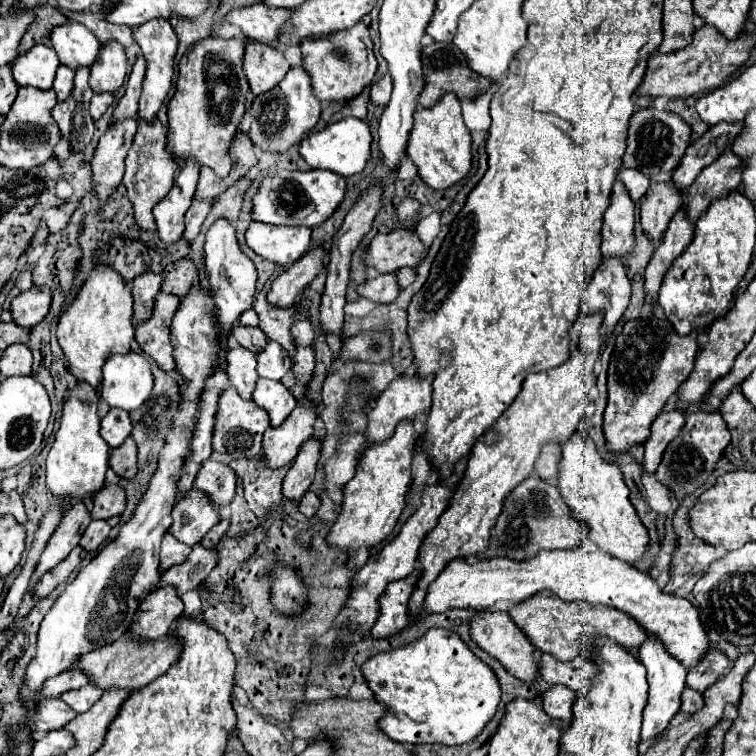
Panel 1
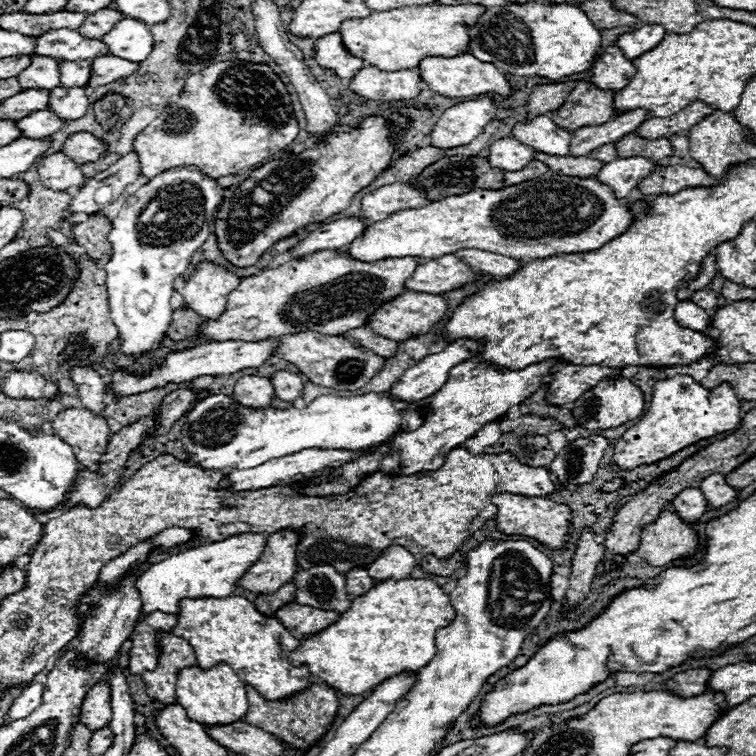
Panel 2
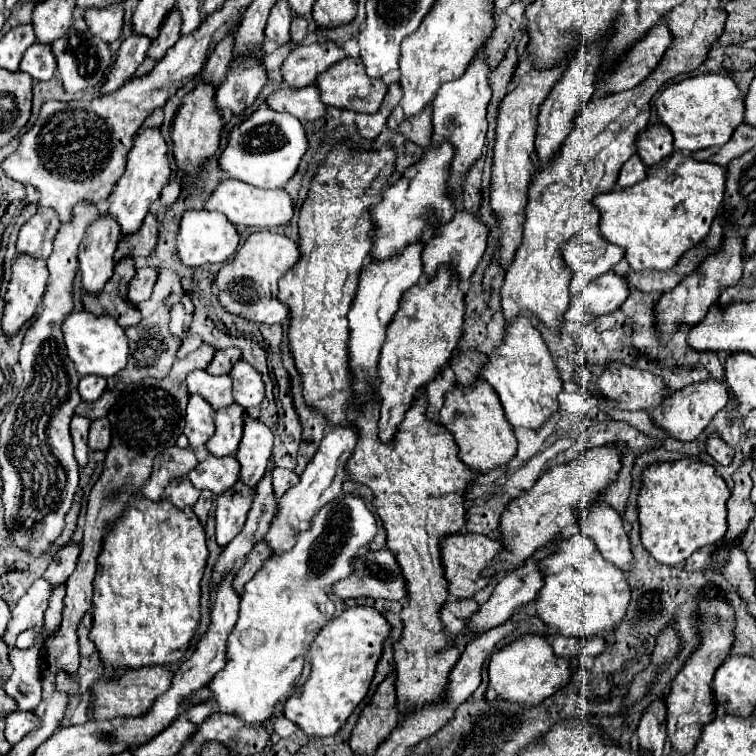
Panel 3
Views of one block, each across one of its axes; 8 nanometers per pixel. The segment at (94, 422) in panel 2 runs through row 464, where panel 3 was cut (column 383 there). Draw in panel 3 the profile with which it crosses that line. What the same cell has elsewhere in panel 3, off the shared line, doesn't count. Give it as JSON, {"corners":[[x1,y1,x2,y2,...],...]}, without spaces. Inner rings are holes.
{"corners":[[344,58,338,64,330,66,326,72,322,72,316,78,316,88,320,90,320,100,326,106,364,112,364,114,374,114,380,108,386,94,386,84,382,80,370,80,362,72,362,62,358,58]]}

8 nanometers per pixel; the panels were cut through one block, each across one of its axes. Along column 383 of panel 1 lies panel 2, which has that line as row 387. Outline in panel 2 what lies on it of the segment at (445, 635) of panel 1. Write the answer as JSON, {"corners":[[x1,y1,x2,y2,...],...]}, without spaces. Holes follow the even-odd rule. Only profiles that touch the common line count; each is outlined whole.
{"corners":[[678,374,654,384,652,402,646,414,622,438,614,444,614,464,620,470,634,470,642,464,654,464,672,454,688,448,700,440,712,438,716,434,736,430,740,426,740,400,728,384,714,390,706,390,694,378]]}

